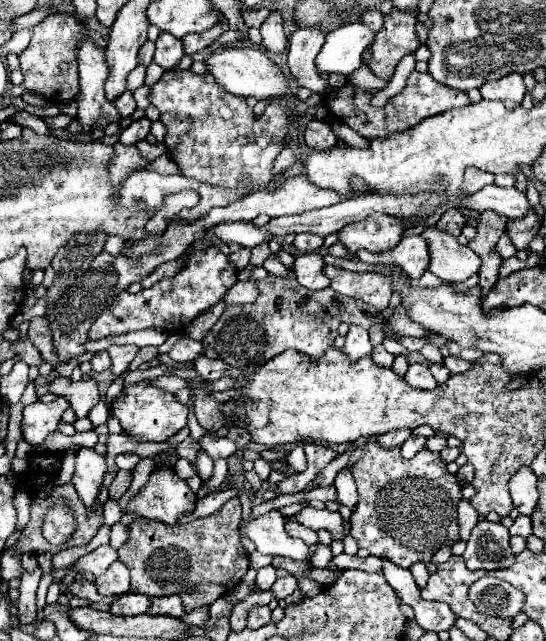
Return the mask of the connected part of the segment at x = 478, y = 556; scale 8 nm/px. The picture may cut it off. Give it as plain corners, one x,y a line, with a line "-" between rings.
480,520
472,528
472,536
466,542
466,552
462,554
470,570
500,570
514,562
514,554
506,540
508,528
488,520

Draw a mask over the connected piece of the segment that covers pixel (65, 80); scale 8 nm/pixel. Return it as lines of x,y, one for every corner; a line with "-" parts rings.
52,14
44,18
40,24
36,24
30,46
20,54
20,70
24,74
22,86
28,92
40,94
54,102
74,100
80,92
76,56
78,56
78,46
84,38
91,38
101,48
105,48
109,40
108,35
88,28
72,14

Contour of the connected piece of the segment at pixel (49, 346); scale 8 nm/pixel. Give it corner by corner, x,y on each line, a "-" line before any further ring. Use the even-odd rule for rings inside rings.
32,318
30,328
28,328
28,340
38,346
42,356
52,364
52,368
66,364
68,360
60,360
54,352
54,342
52,342
52,330
48,318

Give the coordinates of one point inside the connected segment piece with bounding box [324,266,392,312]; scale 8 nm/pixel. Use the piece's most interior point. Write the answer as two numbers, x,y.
370,287

